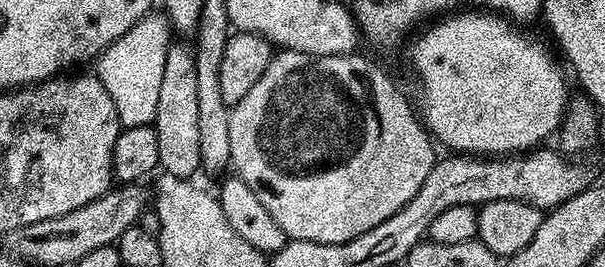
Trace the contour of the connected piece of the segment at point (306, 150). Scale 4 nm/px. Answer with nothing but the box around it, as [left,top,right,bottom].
[228,51,436,243]

